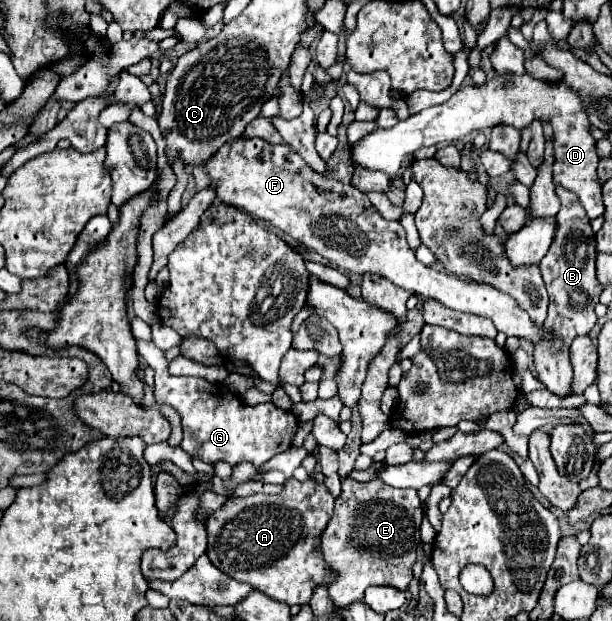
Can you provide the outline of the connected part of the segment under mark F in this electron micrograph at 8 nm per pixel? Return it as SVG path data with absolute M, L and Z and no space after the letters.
M236 138L226 148L218 150L204 168L212 176L212 184L218 186L216 192L224 204L236 206L242 212L252 214L254 220L280 228L306 248L324 256L330 266L346 270L346 274L384 276L392 284L422 298L434 298L452 310L486 316L508 336L528 338L534 344L546 336L546 332L536 328L530 322L530 316L508 294L486 284L438 272L418 262L406 244L406 232L398 220L384 220L364 192L314 172L286 144L272 146L258 138Z

